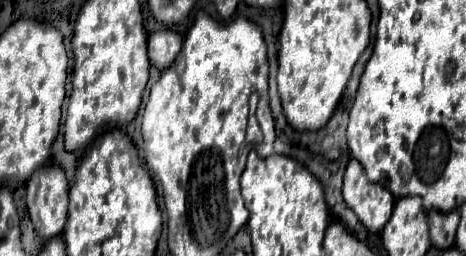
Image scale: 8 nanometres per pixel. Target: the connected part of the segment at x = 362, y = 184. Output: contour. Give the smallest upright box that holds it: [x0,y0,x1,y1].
[343,158,395,232]

